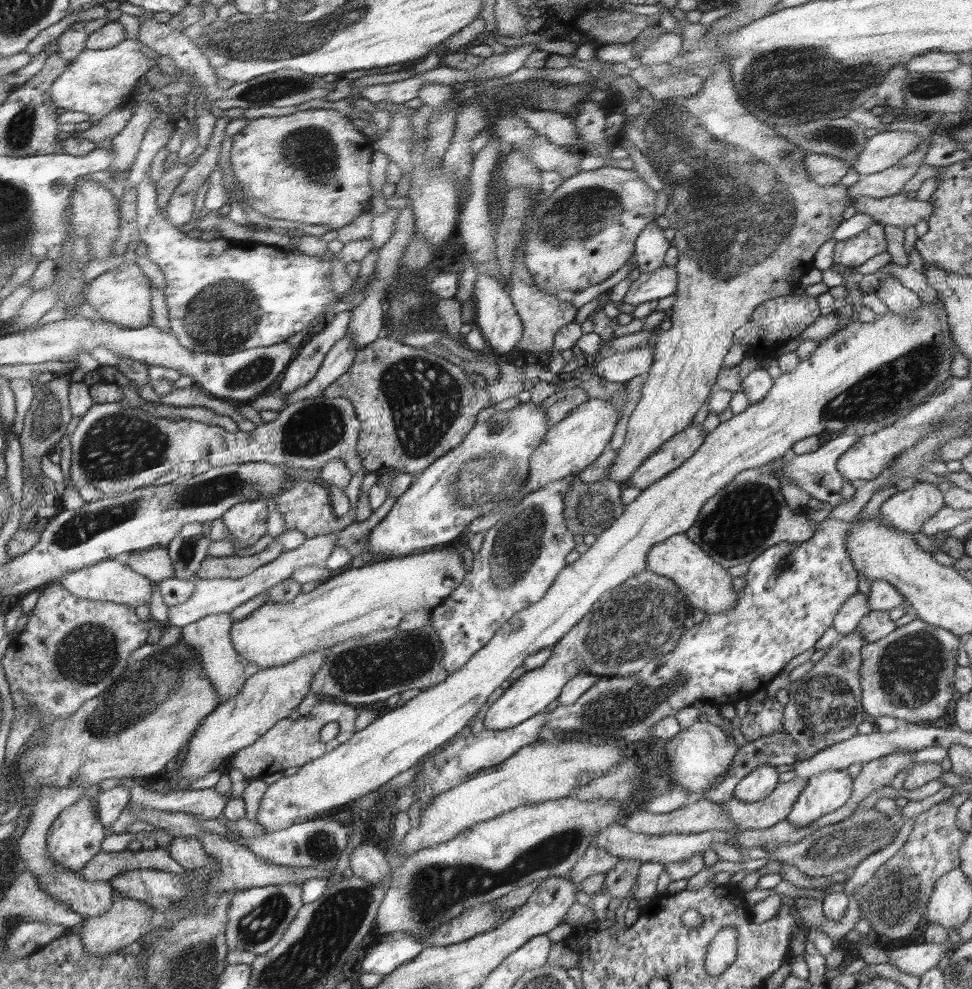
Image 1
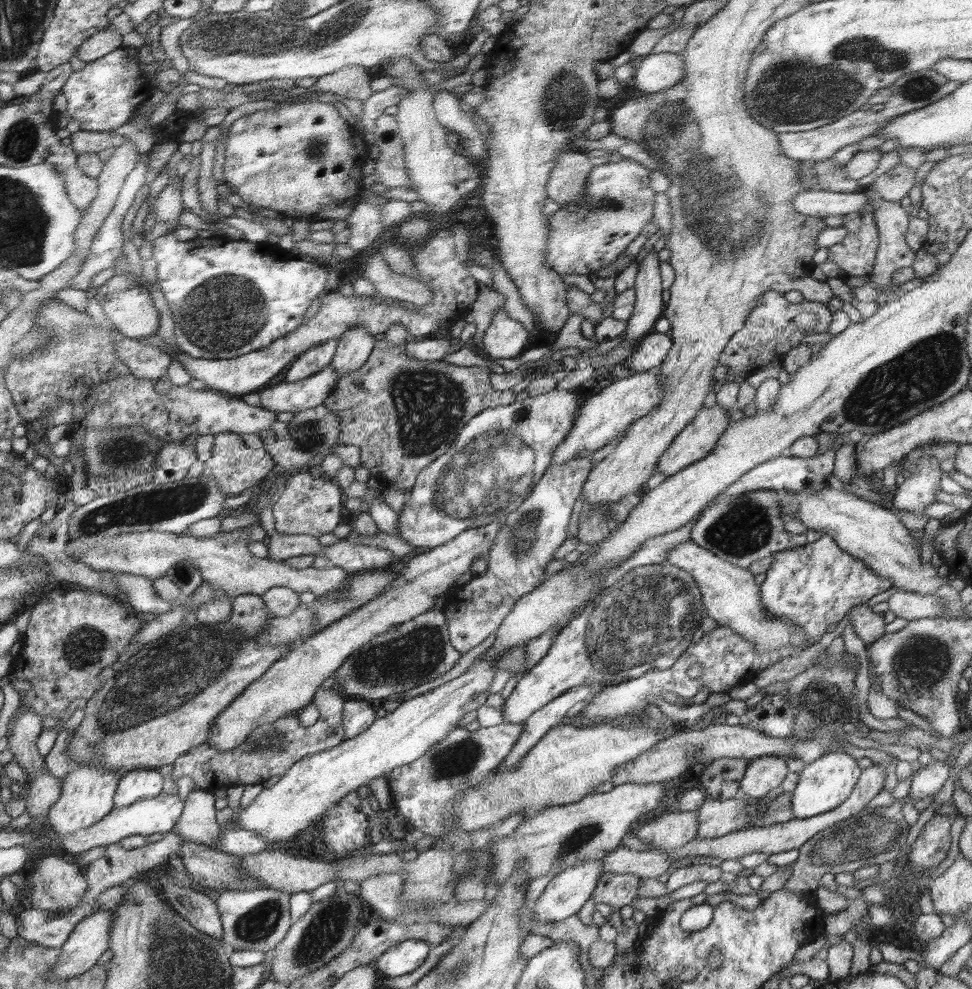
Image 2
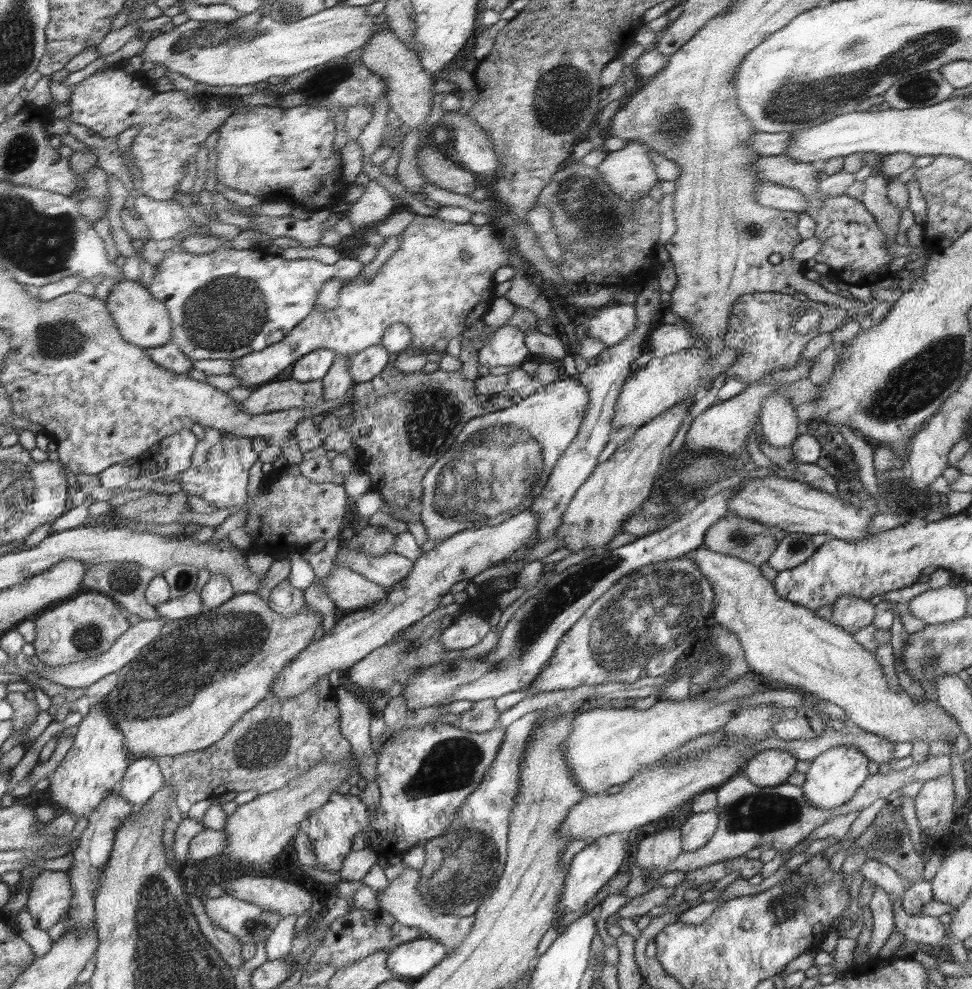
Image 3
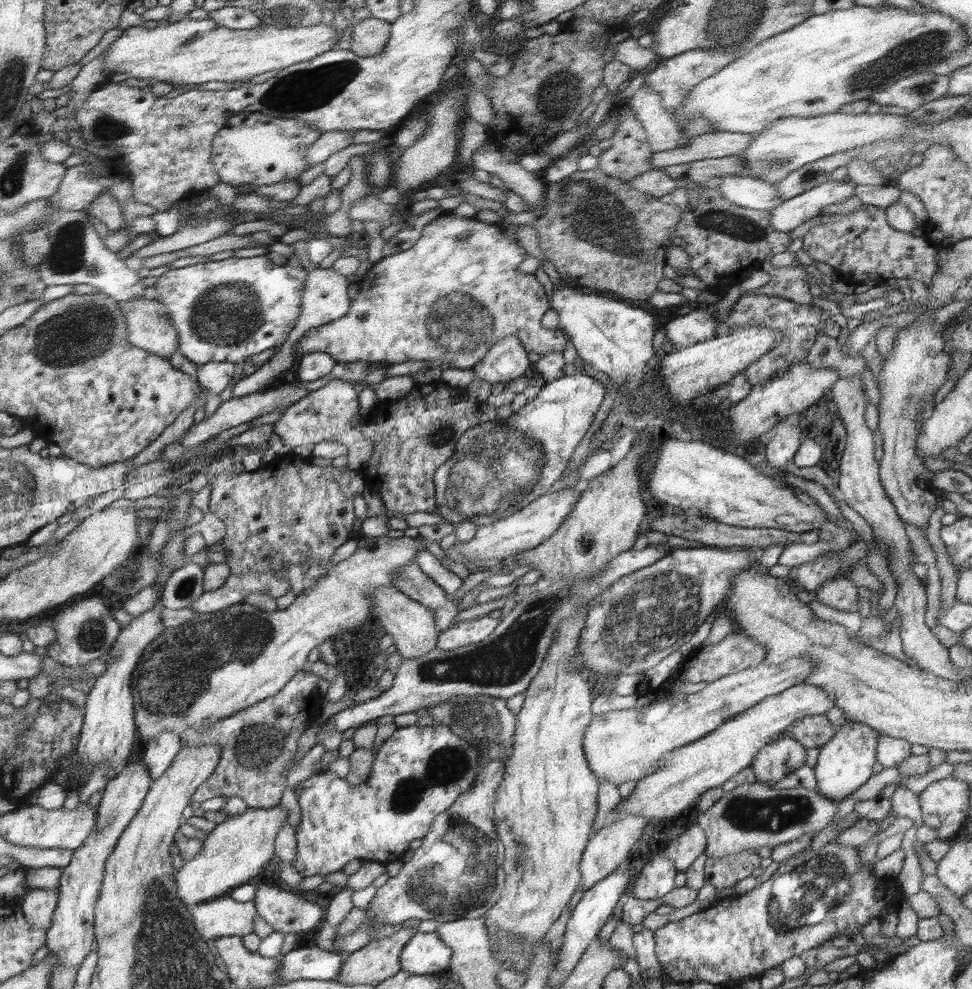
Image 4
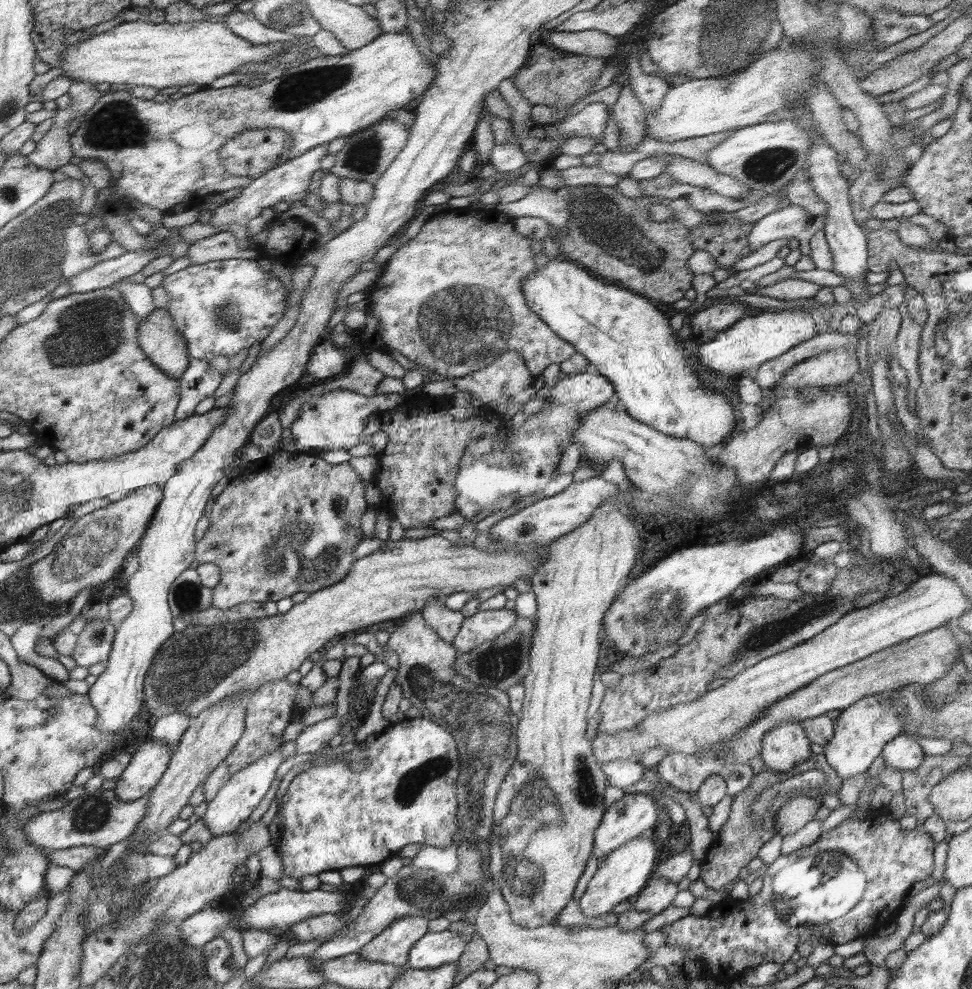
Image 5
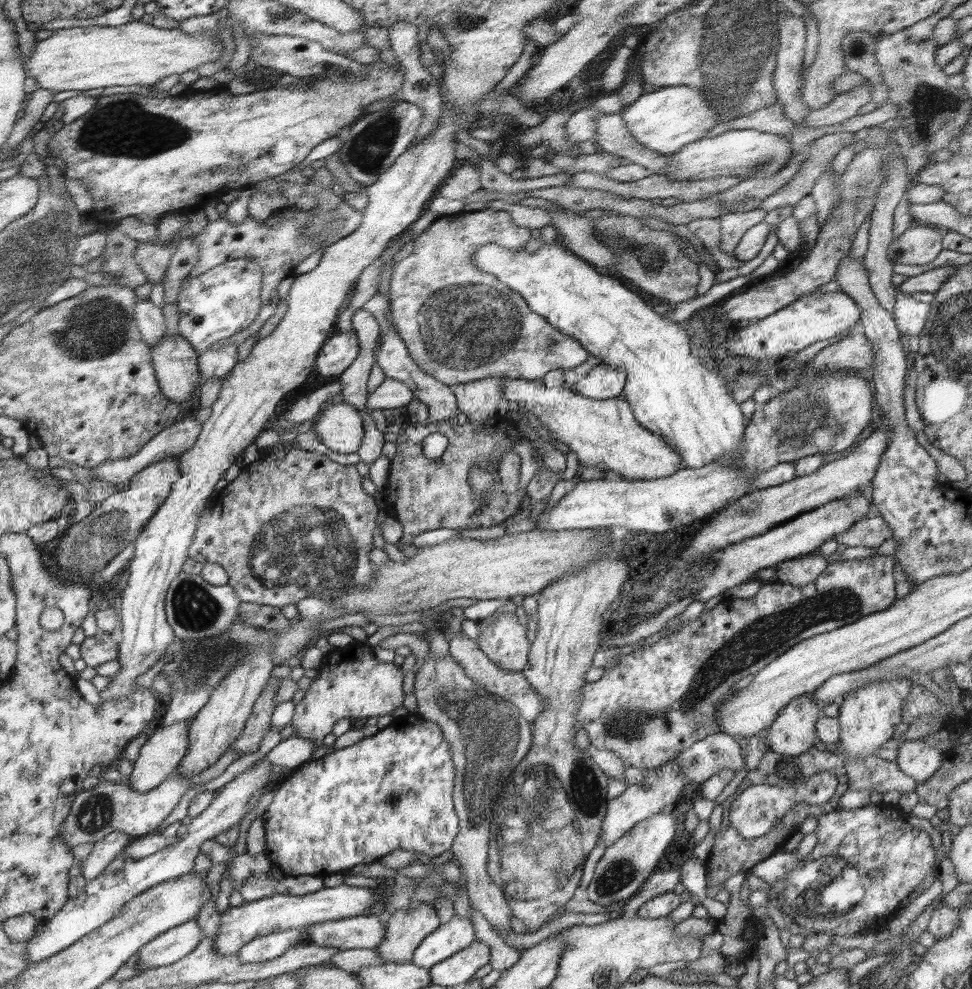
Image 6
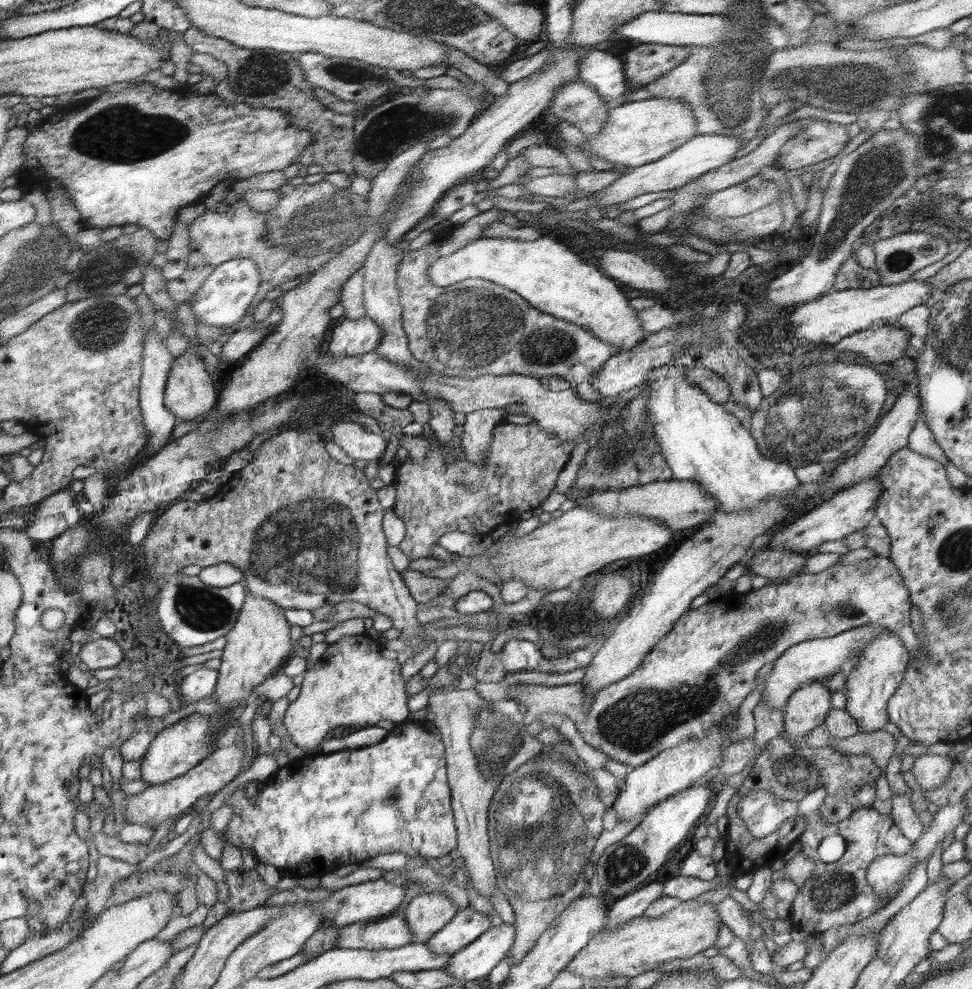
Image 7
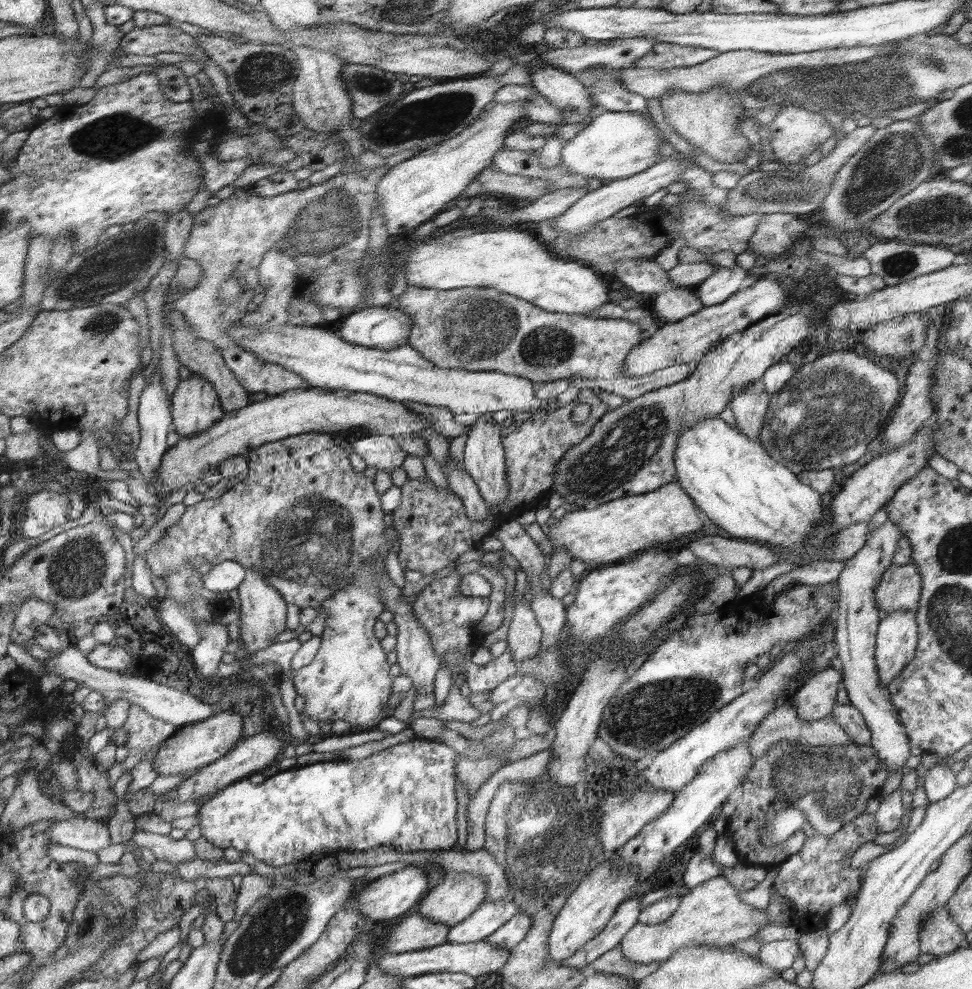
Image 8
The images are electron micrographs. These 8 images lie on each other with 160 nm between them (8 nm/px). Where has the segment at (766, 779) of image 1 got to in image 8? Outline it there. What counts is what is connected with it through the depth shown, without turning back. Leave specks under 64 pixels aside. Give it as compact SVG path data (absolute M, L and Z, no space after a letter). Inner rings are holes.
M834 663L795 687L789 701L795 706L800 720L818 721L831 714L842 680L842 668Z

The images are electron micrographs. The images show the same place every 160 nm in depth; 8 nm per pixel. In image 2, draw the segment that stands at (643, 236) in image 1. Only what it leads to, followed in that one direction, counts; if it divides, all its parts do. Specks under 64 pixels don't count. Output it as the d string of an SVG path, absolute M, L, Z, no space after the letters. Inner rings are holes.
M651 250L644 256L639 263L639 269L635 278L635 310L633 316L628 321L627 329L624 331L626 336L620 344L635 340L635 349L638 342L646 335L653 332L656 321L663 316L663 310L666 304L662 301L662 279L660 279L660 258L658 253Z

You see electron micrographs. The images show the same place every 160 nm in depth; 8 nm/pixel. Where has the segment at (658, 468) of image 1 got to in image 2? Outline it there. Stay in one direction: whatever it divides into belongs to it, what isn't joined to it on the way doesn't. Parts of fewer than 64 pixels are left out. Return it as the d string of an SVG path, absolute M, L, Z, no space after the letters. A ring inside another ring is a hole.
M717 404L712 408L704 407L704 410L699 410L692 424L675 438L674 444L664 454L658 472L665 477L673 476L686 466L700 462L714 448L718 448L718 439L724 436L724 431L732 423L728 420L728 411L729 409Z

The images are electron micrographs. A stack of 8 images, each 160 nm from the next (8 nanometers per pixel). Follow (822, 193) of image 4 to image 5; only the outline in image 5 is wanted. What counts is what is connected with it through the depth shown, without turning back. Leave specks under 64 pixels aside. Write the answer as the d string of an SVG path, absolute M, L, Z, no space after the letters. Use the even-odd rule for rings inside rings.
M795 204L767 214L751 230L751 252L756 252L773 240L796 238L804 246L802 255L810 254L810 246L808 246L810 234L806 232L806 228L810 225L809 216L809 212L803 206Z

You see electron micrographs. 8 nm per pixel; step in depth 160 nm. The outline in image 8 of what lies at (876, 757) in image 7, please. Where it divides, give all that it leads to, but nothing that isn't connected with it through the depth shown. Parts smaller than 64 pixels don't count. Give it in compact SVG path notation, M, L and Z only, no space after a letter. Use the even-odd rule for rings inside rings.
M785 701L778 708L767 714L759 728L747 740L747 749L753 758L764 756L770 746L780 741L803 741L810 746L848 746L854 744L852 737L848 736L840 725L834 721L831 714L818 721L802 721L798 717L795 706L791 701Z

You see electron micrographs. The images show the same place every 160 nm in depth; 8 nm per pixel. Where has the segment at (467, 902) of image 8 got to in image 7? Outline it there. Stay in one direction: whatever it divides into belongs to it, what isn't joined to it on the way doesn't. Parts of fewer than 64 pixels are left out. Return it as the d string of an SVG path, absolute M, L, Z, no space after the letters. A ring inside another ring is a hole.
M444 893L416 894L404 910L404 921L410 926L412 943L427 943L450 924L457 913L458 907Z

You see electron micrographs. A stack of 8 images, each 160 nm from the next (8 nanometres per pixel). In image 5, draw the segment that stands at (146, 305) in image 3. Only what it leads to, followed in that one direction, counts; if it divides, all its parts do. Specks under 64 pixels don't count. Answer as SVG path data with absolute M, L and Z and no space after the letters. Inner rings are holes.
M154 309L149 317L139 318L138 345L148 350L148 358L164 372L179 380L190 364L190 355L184 334L175 325L166 309Z

